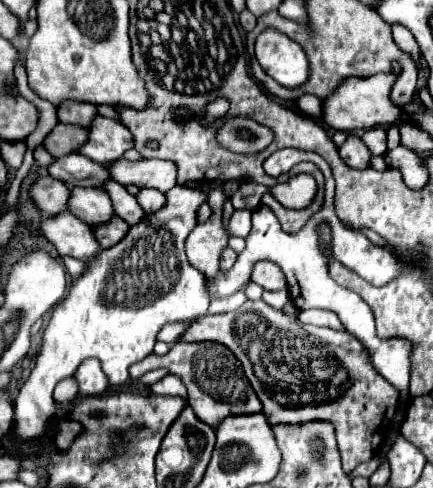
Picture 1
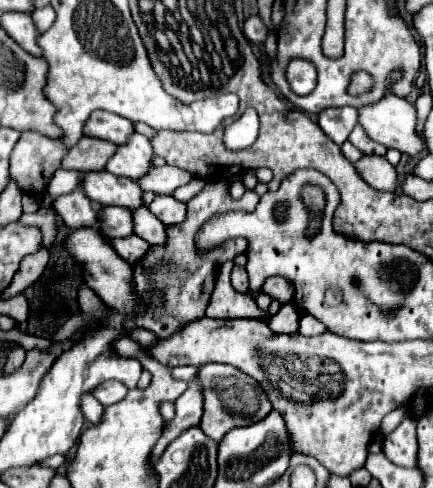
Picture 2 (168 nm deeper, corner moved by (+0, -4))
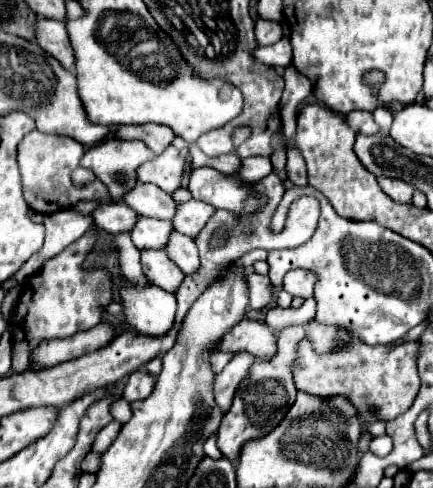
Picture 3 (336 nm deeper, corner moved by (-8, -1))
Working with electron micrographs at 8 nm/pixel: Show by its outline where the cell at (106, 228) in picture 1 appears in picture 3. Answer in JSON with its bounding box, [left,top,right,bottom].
[140,248,184,292]

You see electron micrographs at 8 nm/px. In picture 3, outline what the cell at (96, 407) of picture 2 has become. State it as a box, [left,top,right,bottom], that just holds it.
[112,400,130,422]

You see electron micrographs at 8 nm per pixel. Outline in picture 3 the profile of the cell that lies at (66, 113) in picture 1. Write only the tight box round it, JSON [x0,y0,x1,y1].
[116,124,174,154]

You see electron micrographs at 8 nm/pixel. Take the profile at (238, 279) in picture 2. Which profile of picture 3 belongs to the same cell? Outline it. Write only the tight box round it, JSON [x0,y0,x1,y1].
[246,272,272,308]

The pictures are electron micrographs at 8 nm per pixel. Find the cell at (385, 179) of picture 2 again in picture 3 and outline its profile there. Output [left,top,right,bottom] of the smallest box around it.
[378,176,414,202]

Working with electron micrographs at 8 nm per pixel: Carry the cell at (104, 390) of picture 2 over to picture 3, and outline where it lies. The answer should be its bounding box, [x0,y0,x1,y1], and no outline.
[122,370,154,402]

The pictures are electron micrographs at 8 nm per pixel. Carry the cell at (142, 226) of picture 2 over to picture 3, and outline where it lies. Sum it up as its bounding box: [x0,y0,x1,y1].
[164,230,200,274]

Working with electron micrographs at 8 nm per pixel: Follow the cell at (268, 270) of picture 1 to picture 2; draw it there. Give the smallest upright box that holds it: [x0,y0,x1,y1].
[262,277,294,303]

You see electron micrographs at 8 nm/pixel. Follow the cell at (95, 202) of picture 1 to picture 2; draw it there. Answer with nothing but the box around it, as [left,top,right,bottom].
[102,207,134,237]

